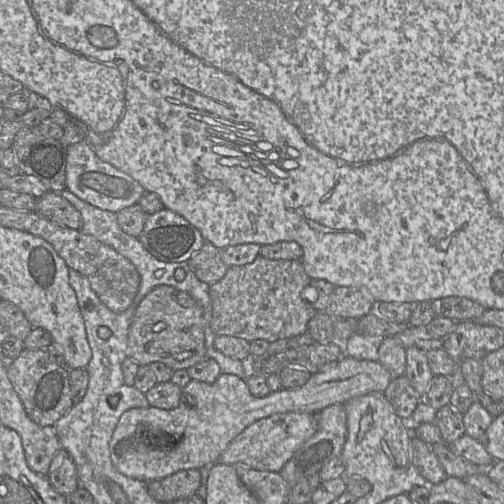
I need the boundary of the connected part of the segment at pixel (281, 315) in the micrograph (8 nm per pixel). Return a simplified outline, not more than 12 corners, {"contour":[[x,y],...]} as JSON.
{"contour":[[301,260],[230,266],[211,329],[269,343],[306,333]]}

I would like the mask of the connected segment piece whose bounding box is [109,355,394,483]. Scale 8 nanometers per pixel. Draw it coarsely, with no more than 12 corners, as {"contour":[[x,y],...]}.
{"contour":[[347,355],[264,397],[191,379],[176,408],[121,415],[109,443],[146,483],[216,463],[260,419],[383,393],[379,361]]}

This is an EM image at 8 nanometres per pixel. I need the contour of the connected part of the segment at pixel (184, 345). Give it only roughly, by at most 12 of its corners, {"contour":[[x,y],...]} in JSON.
{"contour":[[159,285],[137,306],[126,349],[139,365],[207,357],[202,306]]}

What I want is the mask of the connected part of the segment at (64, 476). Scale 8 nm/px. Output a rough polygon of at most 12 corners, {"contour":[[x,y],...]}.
{"contour":[[60,448],[47,478],[65,497],[80,486],[76,464]]}

